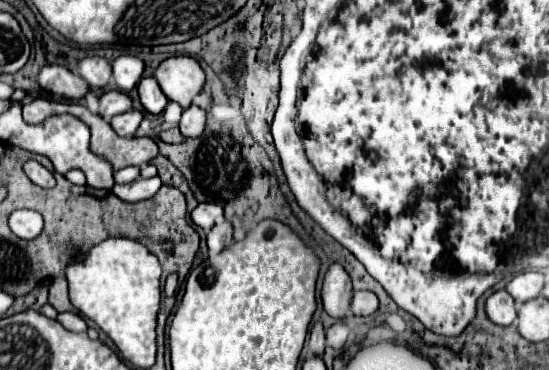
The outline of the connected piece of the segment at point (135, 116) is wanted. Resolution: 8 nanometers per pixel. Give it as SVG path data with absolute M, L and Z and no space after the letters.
M131 109L131 111L123 113L123 115L113 117L113 119L111 119L111 125L113 125L113 131L115 131L117 135L121 135L121 137L129 137L129 135L135 135L135 131L137 131L141 119L143 119L141 111Z

